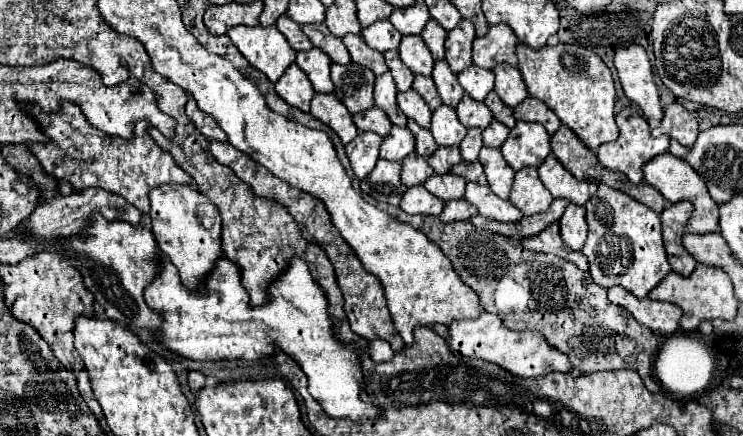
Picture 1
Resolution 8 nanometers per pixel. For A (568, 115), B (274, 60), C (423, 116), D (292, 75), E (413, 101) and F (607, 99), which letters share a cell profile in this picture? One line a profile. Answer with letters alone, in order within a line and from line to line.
A F
B
C E
D

